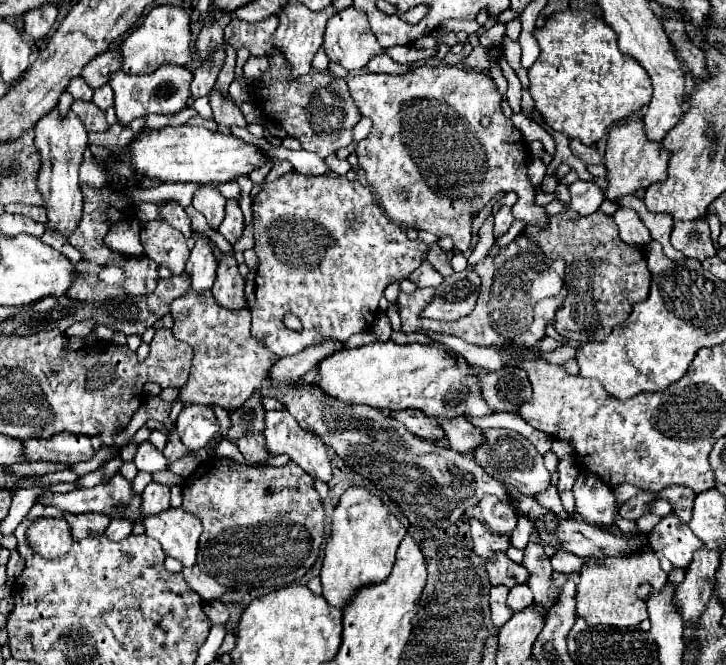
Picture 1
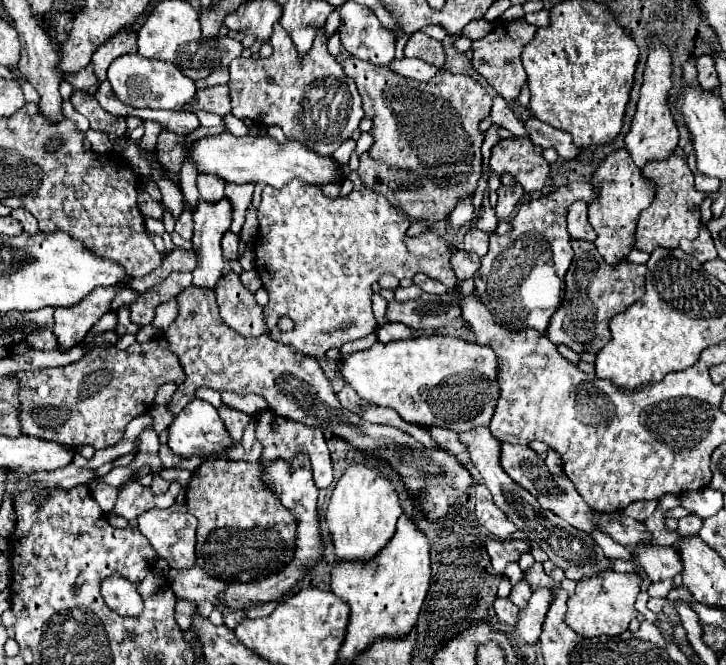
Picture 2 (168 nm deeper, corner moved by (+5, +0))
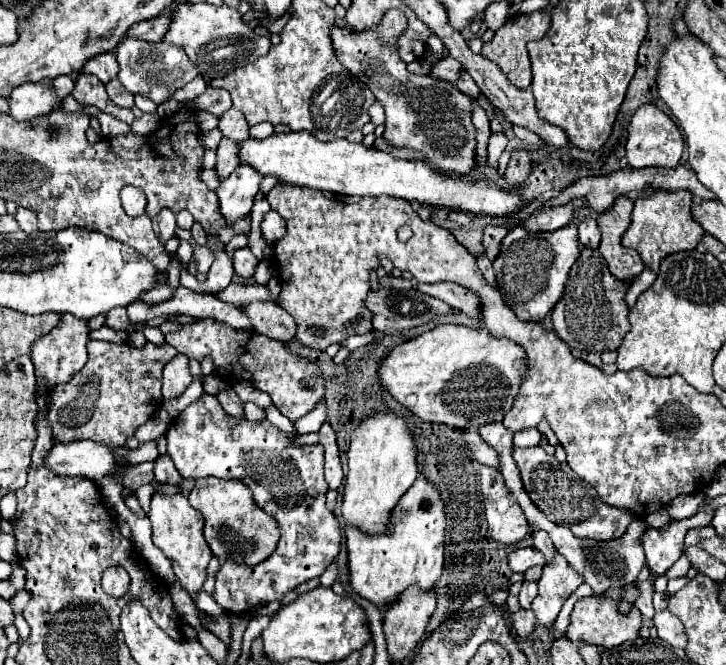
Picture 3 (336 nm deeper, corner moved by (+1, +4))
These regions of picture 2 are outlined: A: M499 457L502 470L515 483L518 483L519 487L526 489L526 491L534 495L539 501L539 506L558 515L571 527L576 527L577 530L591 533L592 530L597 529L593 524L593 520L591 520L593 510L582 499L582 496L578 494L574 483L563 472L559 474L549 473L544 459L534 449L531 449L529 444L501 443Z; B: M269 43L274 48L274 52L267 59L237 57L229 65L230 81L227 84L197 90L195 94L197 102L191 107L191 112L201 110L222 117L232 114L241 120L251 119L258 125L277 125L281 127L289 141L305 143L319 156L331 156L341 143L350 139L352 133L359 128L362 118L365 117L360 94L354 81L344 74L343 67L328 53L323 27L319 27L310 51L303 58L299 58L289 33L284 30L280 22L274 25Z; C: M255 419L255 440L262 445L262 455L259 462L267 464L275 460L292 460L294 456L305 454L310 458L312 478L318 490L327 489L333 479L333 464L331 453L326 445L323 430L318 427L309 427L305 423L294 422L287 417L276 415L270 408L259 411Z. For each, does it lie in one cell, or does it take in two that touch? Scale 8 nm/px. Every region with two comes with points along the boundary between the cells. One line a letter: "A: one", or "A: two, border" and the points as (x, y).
A: one
B: two, border (227, 83), (230, 98), (231, 113)
C: one

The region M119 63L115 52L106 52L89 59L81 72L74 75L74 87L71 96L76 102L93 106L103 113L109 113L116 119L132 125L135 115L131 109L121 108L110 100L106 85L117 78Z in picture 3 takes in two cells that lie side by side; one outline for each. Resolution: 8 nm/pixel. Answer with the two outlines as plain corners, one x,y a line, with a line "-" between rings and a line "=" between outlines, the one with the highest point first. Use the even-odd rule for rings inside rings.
115,52
102,53
89,59
89,61
84,64
84,68
81,69
81,72
95,75
95,77
106,86
109,81
117,78
119,73
119,63
116,59
=
82,72
74,75
74,87
71,96
81,105
98,108
99,111
109,113
129,126
135,121
135,115
131,109
118,107
110,100
106,86
95,75

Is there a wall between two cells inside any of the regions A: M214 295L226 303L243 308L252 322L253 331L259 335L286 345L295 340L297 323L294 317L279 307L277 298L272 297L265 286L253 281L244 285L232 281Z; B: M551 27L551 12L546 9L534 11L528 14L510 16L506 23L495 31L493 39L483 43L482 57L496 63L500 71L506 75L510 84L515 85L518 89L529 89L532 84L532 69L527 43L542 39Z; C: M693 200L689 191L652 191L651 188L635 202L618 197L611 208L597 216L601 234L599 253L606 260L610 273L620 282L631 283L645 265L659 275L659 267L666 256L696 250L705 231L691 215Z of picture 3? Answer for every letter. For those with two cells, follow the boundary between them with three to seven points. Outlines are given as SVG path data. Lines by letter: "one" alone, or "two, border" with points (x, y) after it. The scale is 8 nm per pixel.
A: two, border (276, 303), (268, 300), (255, 300), (242, 307)
B: one
C: two, border (633, 202), (631, 220), (620, 241), (624, 247), (633, 249), (644, 265)

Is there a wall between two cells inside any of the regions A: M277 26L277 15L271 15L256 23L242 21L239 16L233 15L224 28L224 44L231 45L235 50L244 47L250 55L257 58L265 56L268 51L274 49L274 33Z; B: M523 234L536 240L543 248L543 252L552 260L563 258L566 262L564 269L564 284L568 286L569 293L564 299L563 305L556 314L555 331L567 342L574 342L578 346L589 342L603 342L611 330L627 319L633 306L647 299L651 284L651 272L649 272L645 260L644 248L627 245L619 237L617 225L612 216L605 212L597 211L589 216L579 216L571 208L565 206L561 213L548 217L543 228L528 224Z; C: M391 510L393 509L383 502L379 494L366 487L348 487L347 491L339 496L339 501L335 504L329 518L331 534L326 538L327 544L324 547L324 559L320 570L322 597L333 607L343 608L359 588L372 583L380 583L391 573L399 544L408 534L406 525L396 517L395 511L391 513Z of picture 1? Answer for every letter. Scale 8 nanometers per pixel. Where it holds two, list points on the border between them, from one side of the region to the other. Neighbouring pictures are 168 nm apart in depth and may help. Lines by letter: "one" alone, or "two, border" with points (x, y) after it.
A: one
B: one
C: one

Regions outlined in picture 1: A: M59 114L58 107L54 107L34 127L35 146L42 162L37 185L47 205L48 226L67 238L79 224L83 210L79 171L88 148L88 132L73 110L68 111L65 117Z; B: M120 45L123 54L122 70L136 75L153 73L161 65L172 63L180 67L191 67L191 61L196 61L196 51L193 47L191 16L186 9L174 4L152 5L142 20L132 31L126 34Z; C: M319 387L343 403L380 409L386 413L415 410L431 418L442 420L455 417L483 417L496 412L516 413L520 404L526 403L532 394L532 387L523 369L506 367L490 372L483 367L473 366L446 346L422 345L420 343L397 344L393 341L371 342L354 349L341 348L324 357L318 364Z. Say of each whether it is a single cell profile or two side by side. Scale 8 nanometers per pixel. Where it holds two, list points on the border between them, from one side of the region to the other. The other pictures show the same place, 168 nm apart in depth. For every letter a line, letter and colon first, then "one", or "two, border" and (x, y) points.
A: one
B: one
C: two, border (470, 365), (469, 370), (480, 383), (482, 397), (495, 412)

